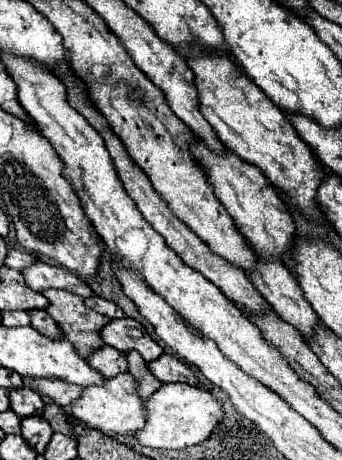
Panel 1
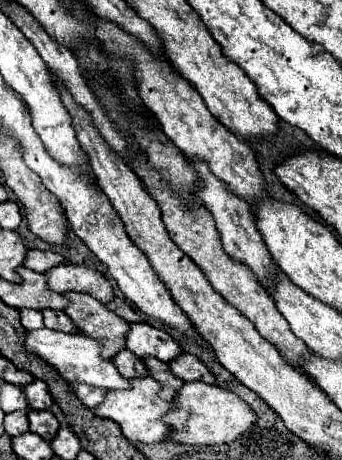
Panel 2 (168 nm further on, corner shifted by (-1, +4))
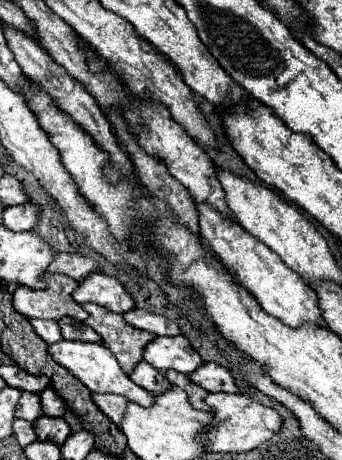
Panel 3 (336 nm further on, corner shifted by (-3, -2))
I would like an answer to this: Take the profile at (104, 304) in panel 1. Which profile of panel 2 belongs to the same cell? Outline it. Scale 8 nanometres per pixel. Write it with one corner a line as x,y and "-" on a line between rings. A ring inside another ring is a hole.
115,298
115,300
111,300
109,304
107,304
107,308
109,310
113,310
117,316
121,316
123,320
127,320
127,322
145,322
145,316
143,314
137,314
125,300
121,300
121,298

